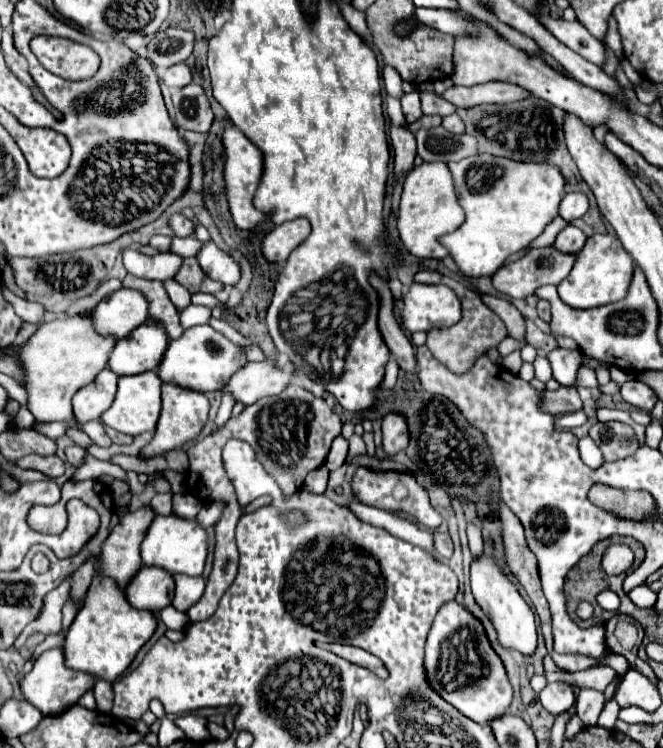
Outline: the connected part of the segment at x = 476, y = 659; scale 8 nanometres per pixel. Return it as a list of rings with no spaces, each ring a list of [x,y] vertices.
[[[455,600],[439,610],[427,636],[423,664],[431,688],[473,722],[487,724],[489,720],[495,720],[495,716],[501,716],[509,710],[513,688],[507,680],[503,662],[493,652],[481,622]]]

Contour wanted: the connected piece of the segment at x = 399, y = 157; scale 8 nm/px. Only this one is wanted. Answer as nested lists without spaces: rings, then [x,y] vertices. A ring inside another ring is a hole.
[[[389,126],[389,138],[393,144],[393,152],[395,152],[395,174],[399,176],[401,172],[409,172],[413,168],[413,160],[417,156],[415,152],[415,136],[409,128],[405,126]]]

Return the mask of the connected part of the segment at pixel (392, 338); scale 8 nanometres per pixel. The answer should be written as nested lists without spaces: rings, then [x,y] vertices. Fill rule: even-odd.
[[[371,276],[371,284],[375,284],[377,292],[381,294],[381,308],[379,308],[379,330],[383,334],[385,344],[389,346],[391,354],[395,356],[397,364],[405,372],[415,372],[417,360],[415,360],[415,348],[403,334],[401,326],[395,320],[393,314],[393,296],[389,292],[389,286],[385,280],[379,280],[379,276]]]

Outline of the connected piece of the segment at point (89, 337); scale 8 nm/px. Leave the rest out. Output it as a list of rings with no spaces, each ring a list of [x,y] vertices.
[[[73,316],[45,322],[23,346],[7,348],[7,352],[19,352],[19,358],[23,360],[23,368],[27,372],[25,390],[29,394],[31,414],[41,422],[63,420],[71,424],[71,428],[77,428],[71,398],[79,388],[91,384],[107,366],[115,342],[117,340],[113,336],[99,334],[89,316]]]

